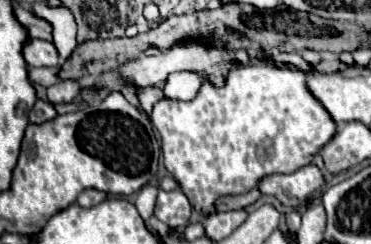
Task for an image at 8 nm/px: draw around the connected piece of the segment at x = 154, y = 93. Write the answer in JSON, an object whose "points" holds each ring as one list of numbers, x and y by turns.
{"points":[[149,86,149,88,135,88,135,94,139,98,139,104,141,104,141,110,145,110,147,114,153,110,153,104,157,104,157,100,163,100,163,90,159,90,157,86]]}

